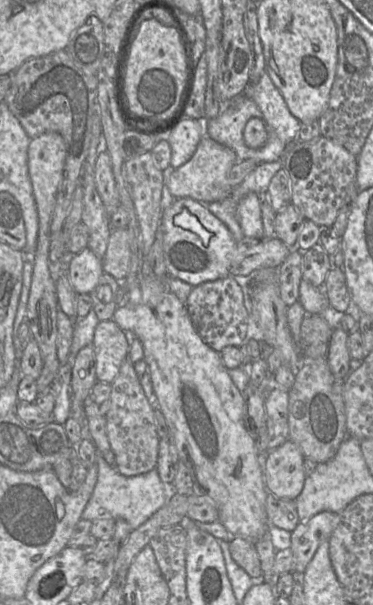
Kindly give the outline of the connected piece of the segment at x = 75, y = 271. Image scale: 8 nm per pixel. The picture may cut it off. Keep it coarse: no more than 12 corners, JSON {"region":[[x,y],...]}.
{"region":[[86,247],[68,259],[66,273],[77,294],[90,294],[104,273]]}

